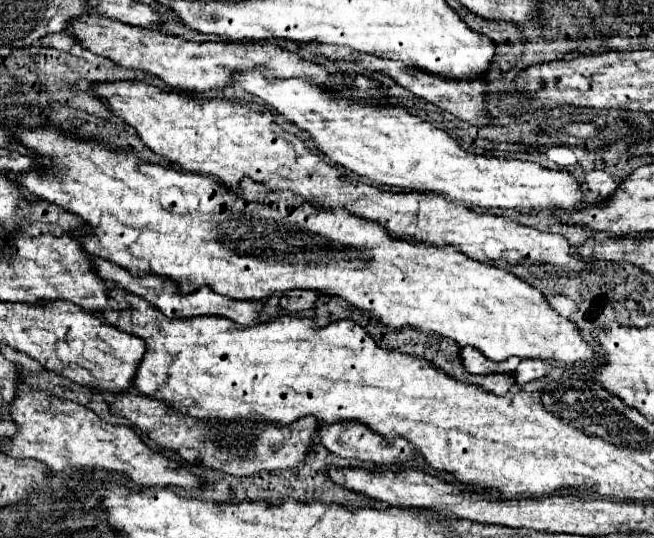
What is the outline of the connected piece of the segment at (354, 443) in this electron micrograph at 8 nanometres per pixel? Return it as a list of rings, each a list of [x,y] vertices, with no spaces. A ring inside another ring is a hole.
[[[337,422],[319,426],[319,442],[341,458],[367,460],[373,464],[401,464],[411,456],[412,448],[404,438],[395,438],[393,444],[397,452],[389,444],[381,444],[379,436],[371,432],[367,426],[359,422]]]

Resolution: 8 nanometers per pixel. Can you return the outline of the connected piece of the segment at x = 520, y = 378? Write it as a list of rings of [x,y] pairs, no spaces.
[[[521,360],[519,368],[515,372],[515,380],[517,380],[517,384],[523,386],[523,384],[527,384],[531,380],[537,380],[537,378],[549,374],[551,370],[553,370],[553,366],[547,364],[547,362],[541,362],[541,360]]]

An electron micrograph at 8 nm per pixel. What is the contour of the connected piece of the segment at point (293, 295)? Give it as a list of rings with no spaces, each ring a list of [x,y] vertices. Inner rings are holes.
[[[291,290],[289,294],[283,294],[279,300],[279,306],[289,312],[299,312],[299,310],[309,310],[315,302],[315,292],[313,290]]]

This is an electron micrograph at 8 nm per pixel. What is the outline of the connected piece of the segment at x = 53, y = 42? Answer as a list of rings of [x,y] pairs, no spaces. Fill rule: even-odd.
[[[57,32],[57,34],[49,34],[49,36],[45,36],[43,40],[39,40],[41,42],[41,46],[51,46],[51,48],[59,48],[59,50],[69,50],[71,46],[75,46],[77,44],[77,40],[75,40],[75,36],[73,34],[69,34],[69,32]]]

